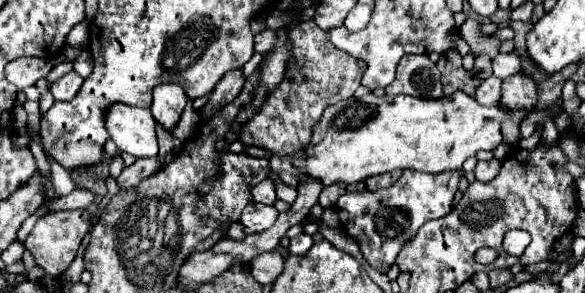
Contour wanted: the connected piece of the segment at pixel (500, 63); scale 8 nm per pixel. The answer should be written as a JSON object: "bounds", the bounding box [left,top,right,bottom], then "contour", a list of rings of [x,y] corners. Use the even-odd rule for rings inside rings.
{"bounds":[492,53,520,79],"contour":[[[514,53],[498,55],[492,61],[492,69],[494,69],[494,77],[506,79],[506,77],[510,77],[510,75],[514,75],[514,73],[520,71],[520,57],[514,55]]]}

